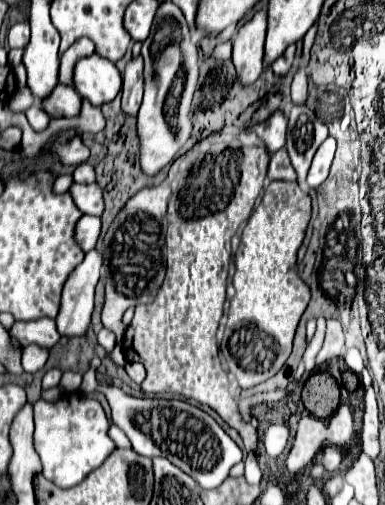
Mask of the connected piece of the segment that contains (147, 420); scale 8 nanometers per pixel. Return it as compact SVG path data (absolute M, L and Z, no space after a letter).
M108 387L108 403L112 409L112 423L128 435L132 449L138 455L166 457L188 473L202 489L218 487L228 477L230 469L242 461L242 451L232 437L206 411L186 401L138 399L126 395L118 387Z

